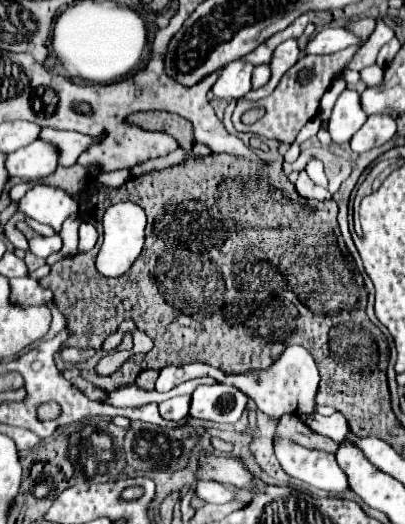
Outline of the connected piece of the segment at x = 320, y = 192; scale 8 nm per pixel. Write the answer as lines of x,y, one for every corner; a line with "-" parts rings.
301,171
299,173
299,179
295,181
295,187
297,187
297,191
299,191
299,195
303,195
303,197
311,197
311,199
329,199
331,197
331,193
327,191
327,189
323,189
323,187
317,187
309,177
307,177
307,173
305,171

